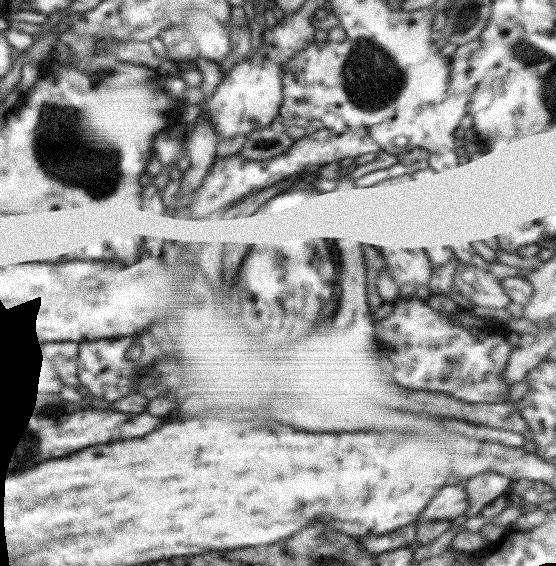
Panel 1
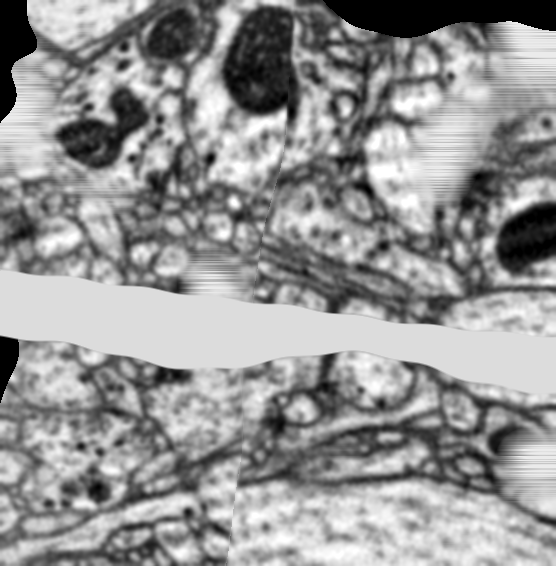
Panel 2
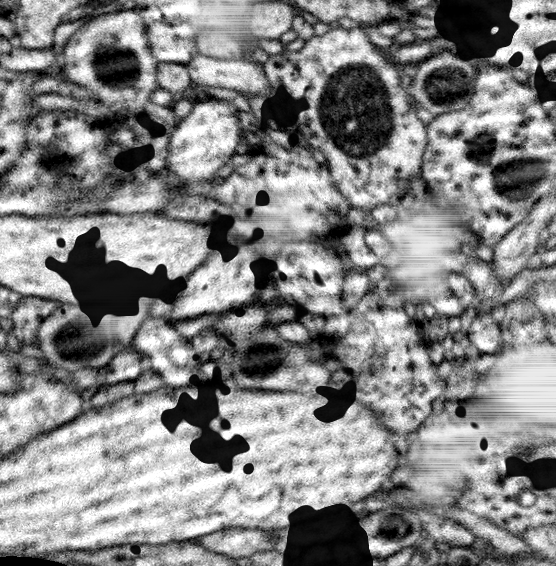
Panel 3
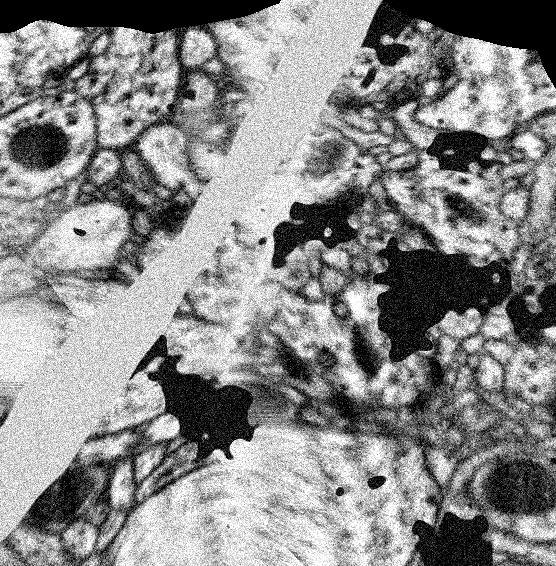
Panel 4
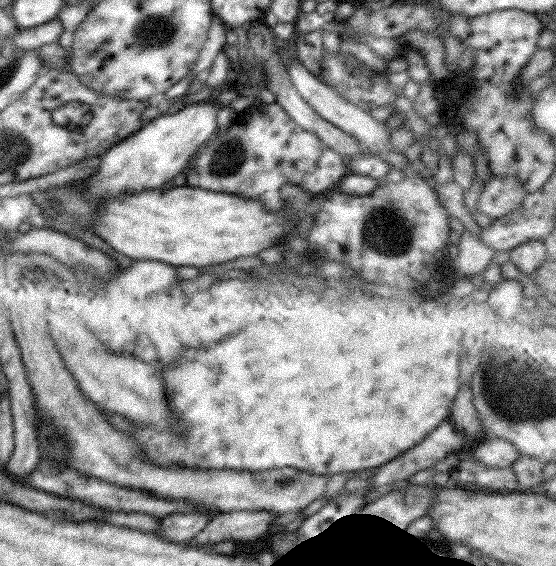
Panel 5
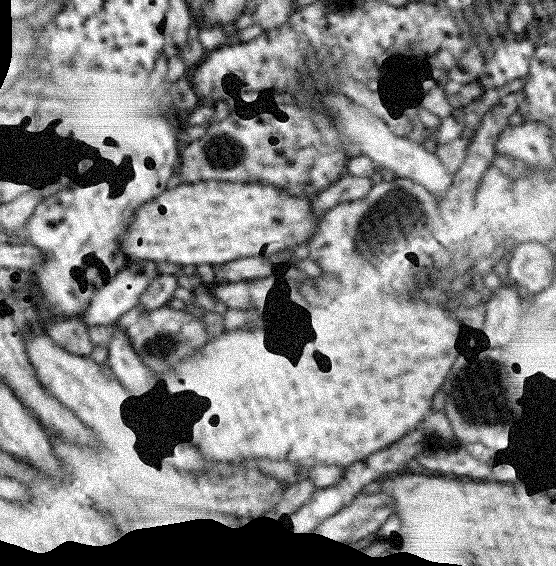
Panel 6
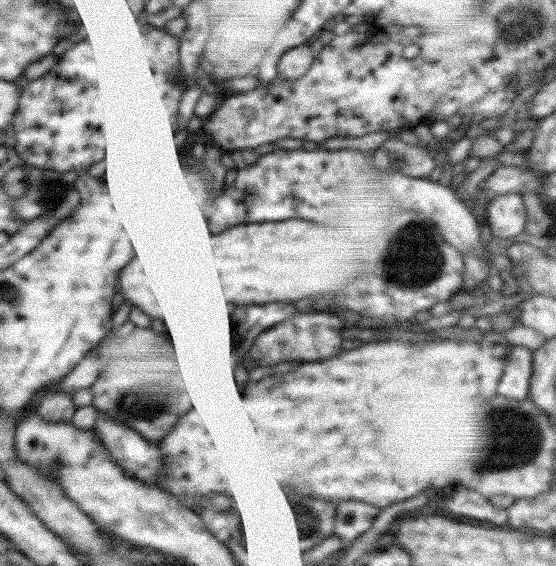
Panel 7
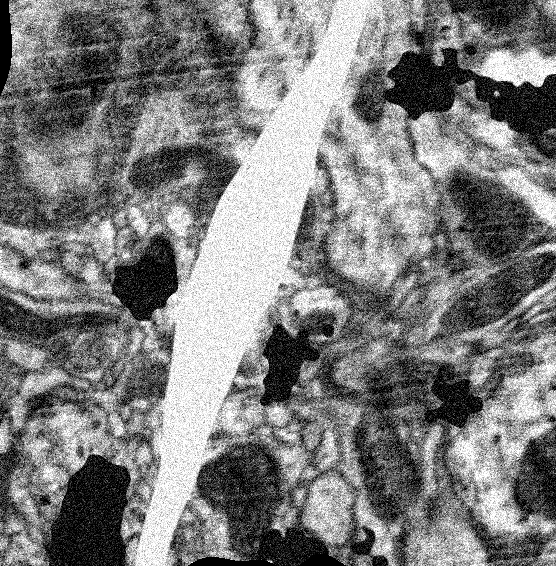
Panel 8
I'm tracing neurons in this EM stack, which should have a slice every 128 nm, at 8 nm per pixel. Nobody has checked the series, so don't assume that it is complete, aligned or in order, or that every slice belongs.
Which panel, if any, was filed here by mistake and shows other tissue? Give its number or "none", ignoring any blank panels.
8

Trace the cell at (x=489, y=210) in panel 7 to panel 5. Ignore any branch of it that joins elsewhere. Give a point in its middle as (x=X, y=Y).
(x=501, y=195)

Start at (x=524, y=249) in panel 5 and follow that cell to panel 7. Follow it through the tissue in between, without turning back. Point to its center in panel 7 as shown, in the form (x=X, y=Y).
(x=547, y=316)

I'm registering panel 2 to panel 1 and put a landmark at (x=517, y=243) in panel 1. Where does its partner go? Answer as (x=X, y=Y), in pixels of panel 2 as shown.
(x=138, y=205)

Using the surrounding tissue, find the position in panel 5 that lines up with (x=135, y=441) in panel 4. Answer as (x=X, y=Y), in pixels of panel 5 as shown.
(x=130, y=277)

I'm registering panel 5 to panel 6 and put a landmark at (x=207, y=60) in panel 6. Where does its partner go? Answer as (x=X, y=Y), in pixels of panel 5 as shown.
(x=237, y=58)

